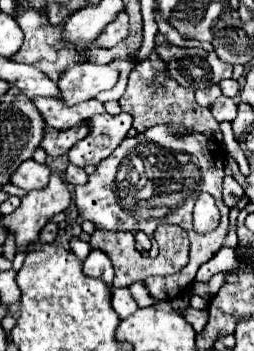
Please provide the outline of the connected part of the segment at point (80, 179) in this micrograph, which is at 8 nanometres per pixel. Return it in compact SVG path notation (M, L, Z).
M68 164L66 168L66 182L70 184L86 184L88 174L84 172L84 168L76 168L74 164Z

